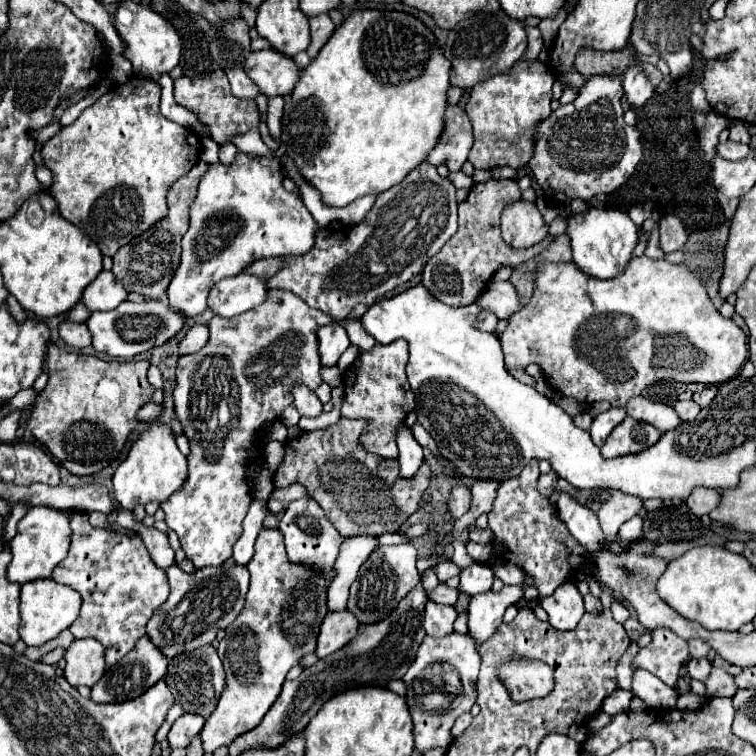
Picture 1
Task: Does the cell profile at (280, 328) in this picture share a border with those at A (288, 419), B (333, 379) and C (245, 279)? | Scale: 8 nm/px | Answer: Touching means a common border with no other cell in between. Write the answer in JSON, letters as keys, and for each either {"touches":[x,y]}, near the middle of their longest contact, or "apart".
{"A":{"touches":[283,410]},"B":{"touches":[320,374]},"C":{"touches":[245,310]}}

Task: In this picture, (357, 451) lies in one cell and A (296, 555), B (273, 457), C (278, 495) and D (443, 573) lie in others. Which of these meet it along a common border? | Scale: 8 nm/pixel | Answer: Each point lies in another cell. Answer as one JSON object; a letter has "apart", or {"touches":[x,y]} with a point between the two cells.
{"A":{"touches":[326,516]},"B":{"touches":[281,460]},"C":{"touches":[294,483]},"D":"apart"}

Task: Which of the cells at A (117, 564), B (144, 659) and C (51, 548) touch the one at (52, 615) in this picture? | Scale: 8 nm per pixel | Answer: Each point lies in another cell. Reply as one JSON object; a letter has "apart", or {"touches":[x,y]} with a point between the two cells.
{"A":{"touches":[74,590]},"B":"apart","C":{"touches":[36,578]}}

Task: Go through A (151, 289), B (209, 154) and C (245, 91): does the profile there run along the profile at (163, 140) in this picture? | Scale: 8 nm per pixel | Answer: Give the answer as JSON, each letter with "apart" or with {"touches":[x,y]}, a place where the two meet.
{"A":{"touches":[163,216]},"B":{"touches":[201,148]},"C":"apart"}

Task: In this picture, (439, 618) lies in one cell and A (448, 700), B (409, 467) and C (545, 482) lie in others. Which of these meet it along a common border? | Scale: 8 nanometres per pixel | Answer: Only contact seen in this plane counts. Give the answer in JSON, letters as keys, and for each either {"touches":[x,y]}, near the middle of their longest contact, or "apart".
{"A":{"touches":[439,637]},"B":"apart","C":"apart"}

